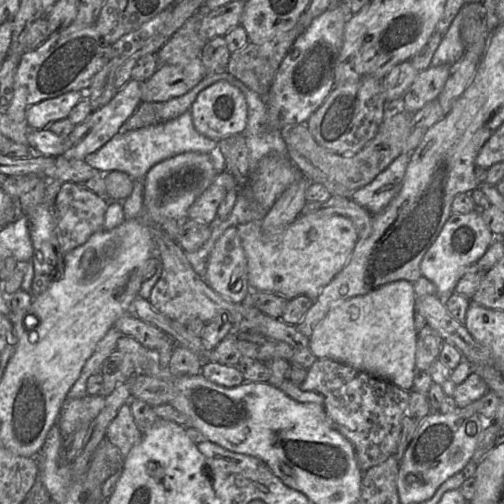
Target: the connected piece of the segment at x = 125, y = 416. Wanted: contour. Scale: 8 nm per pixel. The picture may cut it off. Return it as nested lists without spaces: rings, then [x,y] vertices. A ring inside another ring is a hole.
[[[123,404],[108,425],[107,438],[125,457],[142,437],[143,433],[136,425],[130,404]]]

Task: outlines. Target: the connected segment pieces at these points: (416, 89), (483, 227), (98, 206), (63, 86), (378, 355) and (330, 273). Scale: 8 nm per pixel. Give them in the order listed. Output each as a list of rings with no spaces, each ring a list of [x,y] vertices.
[[[450,65],[429,66],[419,74],[406,90],[403,97],[403,109],[411,114],[416,113],[428,102],[437,99],[450,72]]]
[[[479,209],[469,213],[451,213],[420,262],[422,276],[436,286],[438,296],[446,298],[453,293],[466,268],[484,255],[493,239],[494,235],[484,222]]]
[[[63,182],[55,199],[54,212],[55,212],[55,227],[54,233],[57,240],[57,245],[60,253],[63,255],[62,266],[64,267],[65,256],[73,249],[83,245],[91,235],[104,229],[104,216],[108,205],[108,201],[102,199],[91,190],[84,186],[71,182]]]
[[[74,22],[67,28],[52,33],[35,50],[25,52],[19,62],[17,72],[14,77],[14,93],[11,103],[7,110],[10,119],[17,123],[25,123],[26,111],[34,104],[43,100],[51,99],[71,91],[85,91],[90,87],[93,77],[104,66],[108,59],[111,49],[110,44],[106,43],[96,25],[79,26]]]
[[[407,280],[384,284],[364,295],[355,296],[333,306],[316,325],[309,337],[309,348],[317,358],[329,358],[373,377],[386,380],[407,391],[413,389],[418,333],[414,325],[416,295]]]
[[[299,215],[275,239],[263,236],[258,221],[240,224],[237,230],[247,259],[248,282],[254,291],[276,293],[288,300],[306,295],[313,302],[347,264],[359,239],[353,222],[341,215]]]

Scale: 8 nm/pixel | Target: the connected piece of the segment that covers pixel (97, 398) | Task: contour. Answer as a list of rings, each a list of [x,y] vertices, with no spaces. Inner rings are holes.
[[[87,394],[82,398],[66,398],[57,420],[63,440],[82,425],[91,425],[104,403],[104,395]]]

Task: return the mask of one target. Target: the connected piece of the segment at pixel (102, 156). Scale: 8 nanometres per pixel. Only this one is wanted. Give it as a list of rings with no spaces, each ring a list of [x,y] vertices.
[[[188,110],[177,118],[165,122],[158,122],[141,129],[118,132],[114,135],[104,146],[97,151],[89,154],[85,158],[85,162],[92,168],[97,169],[103,174],[111,171],[120,171],[128,174],[132,180],[143,180],[147,172],[157,163],[164,161],[168,158],[186,152],[200,152],[208,154],[217,153],[218,141],[208,138],[200,134],[194,127],[191,111]]]

